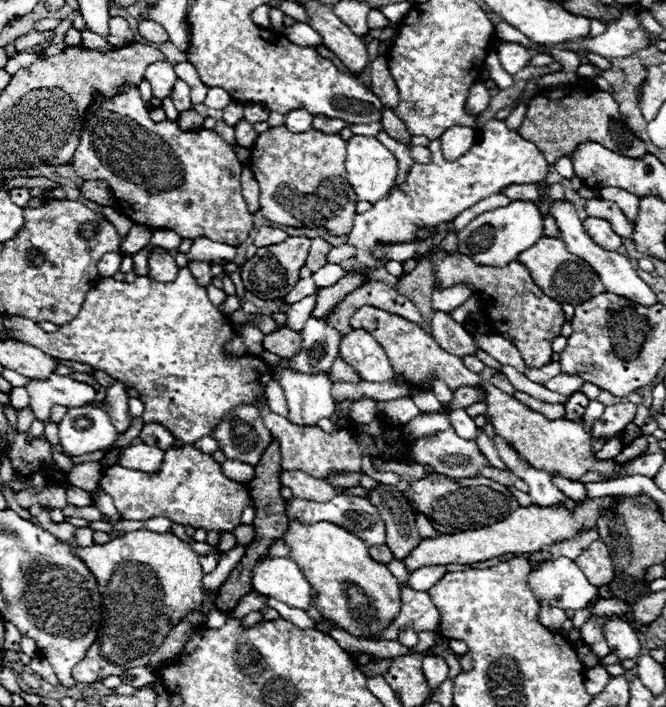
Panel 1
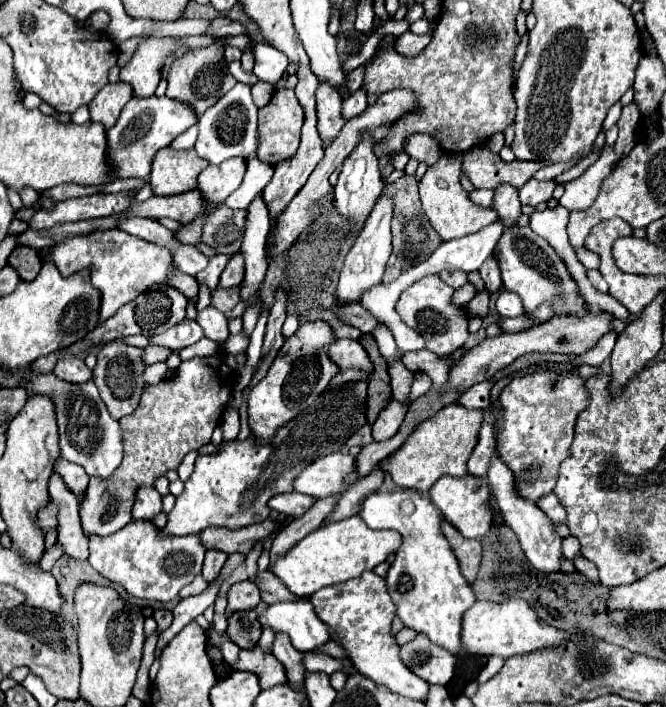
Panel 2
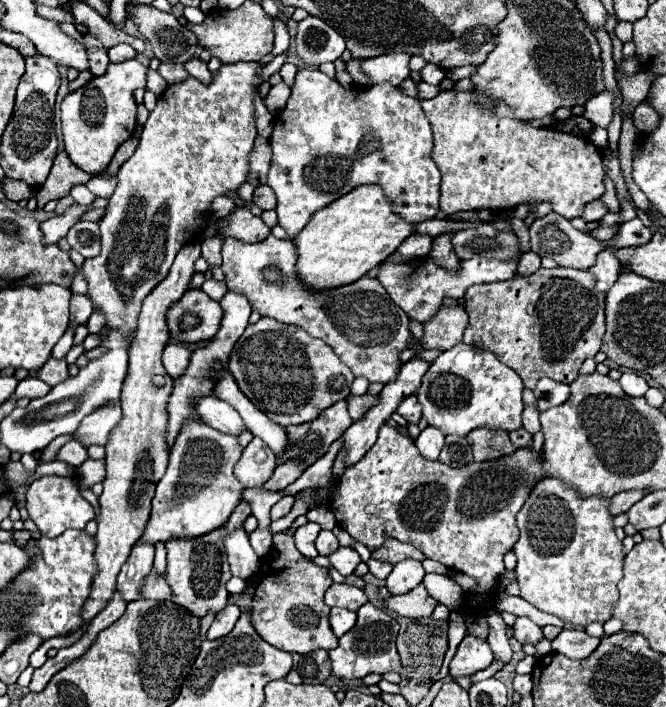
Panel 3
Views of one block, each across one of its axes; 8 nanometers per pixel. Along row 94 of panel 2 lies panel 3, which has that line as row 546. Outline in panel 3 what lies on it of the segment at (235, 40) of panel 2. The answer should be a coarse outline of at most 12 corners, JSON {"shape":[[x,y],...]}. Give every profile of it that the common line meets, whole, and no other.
{"shape":[[132,548],[116,584],[124,602],[140,598],[154,548]]}

